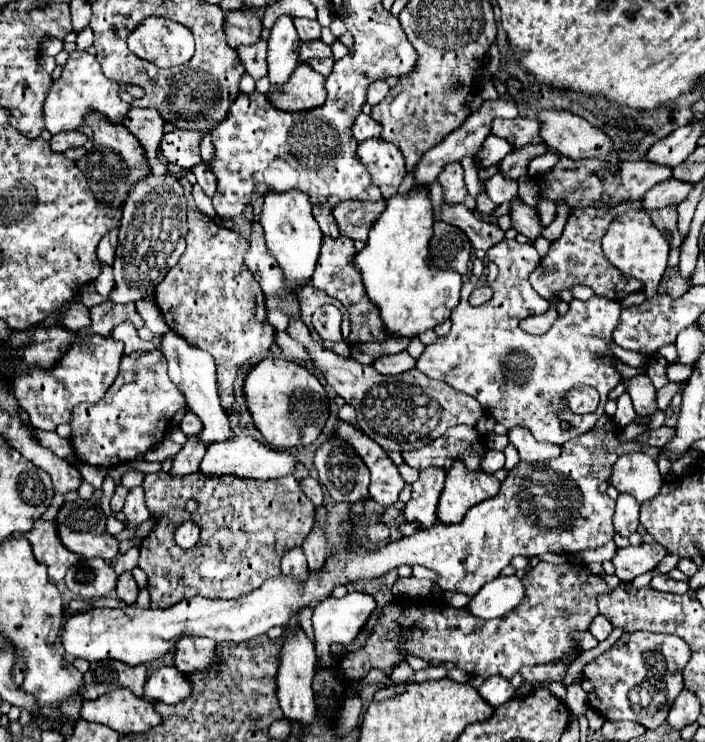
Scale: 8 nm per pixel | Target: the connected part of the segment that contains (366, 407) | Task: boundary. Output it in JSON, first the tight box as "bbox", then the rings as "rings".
{"bbox":[287,317,483,451],"rings":[[[289,317],[289,327],[287,327],[287,333],[305,345],[307,353],[309,353],[309,359],[311,359],[311,365],[323,373],[325,381],[337,391],[337,395],[341,395],[349,405],[355,407],[357,411],[357,423],[359,423],[359,429],[371,437],[375,443],[379,443],[385,451],[411,451],[411,449],[421,449],[423,445],[435,441],[437,437],[441,437],[449,427],[455,427],[455,425],[477,425],[477,421],[483,417],[483,409],[481,405],[465,395],[465,393],[459,393],[457,389],[451,389],[447,383],[443,381],[435,381],[435,379],[429,379],[425,377],[423,373],[399,373],[399,375],[379,375],[371,365],[361,365],[357,363],[353,357],[345,357],[345,355],[339,355],[335,351],[329,351],[325,349],[323,345],[319,345],[317,341],[313,341],[311,337],[311,331],[309,327],[303,323],[303,317]]]}

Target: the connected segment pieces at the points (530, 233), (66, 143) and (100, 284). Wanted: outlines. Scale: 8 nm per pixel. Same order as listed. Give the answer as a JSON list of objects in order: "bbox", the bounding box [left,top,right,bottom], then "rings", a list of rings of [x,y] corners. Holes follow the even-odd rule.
[{"bbox":[509,197,565,241],"rings":[[[513,197],[511,199],[511,207],[509,207],[509,217],[513,221],[513,229],[517,233],[523,233],[525,237],[529,237],[531,241],[537,237],[537,235],[543,235],[547,237],[549,241],[555,241],[561,231],[563,231],[563,225],[565,221],[559,223],[559,227],[551,227],[551,229],[543,229],[539,225],[539,219],[537,219],[537,211],[533,207],[529,207],[521,197]]]},{"bbox":[51,131,87,151],"rings":[[[67,131],[67,133],[57,133],[51,139],[51,149],[55,151],[67,151],[71,147],[81,147],[87,141],[87,135],[83,131]],[[71,139],[79,139],[77,143],[71,143]]]},{"bbox":[95,265,113,299],"rings":[[[101,265],[101,273],[95,279],[95,287],[97,287],[97,293],[107,299],[107,295],[113,289],[113,271],[111,271],[109,265]]]}]

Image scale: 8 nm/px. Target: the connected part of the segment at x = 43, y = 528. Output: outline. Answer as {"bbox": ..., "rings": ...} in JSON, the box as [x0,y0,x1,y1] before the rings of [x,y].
{"bbox":[25,519,81,581],"rings":[[[39,519],[31,531],[25,533],[33,547],[33,555],[39,563],[47,565],[49,577],[59,581],[65,577],[67,569],[81,561],[77,553],[69,553],[69,549],[59,541],[57,529],[55,529],[55,519],[53,521],[43,521]]]}

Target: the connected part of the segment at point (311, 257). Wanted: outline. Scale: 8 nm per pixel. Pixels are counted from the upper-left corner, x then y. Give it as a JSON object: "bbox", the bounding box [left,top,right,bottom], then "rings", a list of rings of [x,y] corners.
{"bbox":[261,189,323,315],"rings":[[[291,189],[285,193],[269,193],[265,197],[261,225],[265,231],[267,249],[277,259],[279,267],[283,269],[285,285],[287,285],[287,293],[283,293],[275,299],[267,299],[267,309],[279,309],[285,315],[295,315],[295,313],[299,313],[297,289],[301,285],[305,285],[313,275],[313,269],[315,269],[315,263],[319,257],[319,249],[321,249],[323,233],[319,229],[317,221],[313,219],[311,203],[309,203],[307,195],[297,189]]]}

